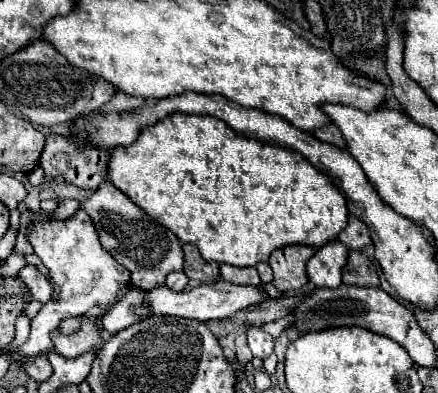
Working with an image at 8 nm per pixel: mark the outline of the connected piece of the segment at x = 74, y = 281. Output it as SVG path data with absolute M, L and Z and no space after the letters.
M79 209L69 219L45 219L41 223L35 223L29 229L27 239L33 247L33 253L47 267L49 281L59 289L59 296L55 300L51 298L31 319L31 335L27 343L17 349L21 357L33 357L37 353L49 351L49 333L63 319L79 317L86 314L91 307L103 307L107 303L113 303L117 293L131 285L129 271L121 263L117 263L109 251L101 247L95 223L83 209Z

